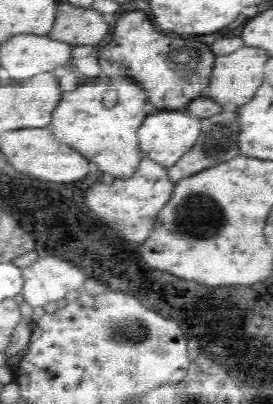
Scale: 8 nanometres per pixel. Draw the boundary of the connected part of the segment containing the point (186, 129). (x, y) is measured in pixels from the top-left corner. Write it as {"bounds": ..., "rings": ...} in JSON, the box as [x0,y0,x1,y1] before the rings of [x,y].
{"bounds":[136,110,201,167],"rings":[[[165,110],[147,115],[137,127],[136,134],[139,136],[142,155],[168,167],[175,164],[185,152],[191,150],[201,135],[201,129],[201,118],[191,117],[181,110]]]}

